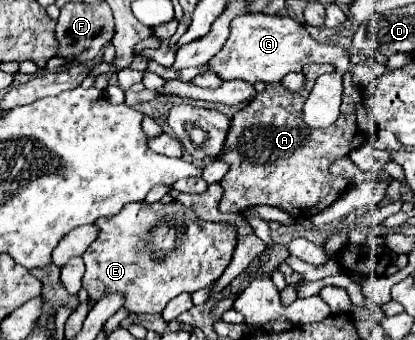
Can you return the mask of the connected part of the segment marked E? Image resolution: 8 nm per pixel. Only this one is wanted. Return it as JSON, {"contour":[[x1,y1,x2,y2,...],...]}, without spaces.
{"contour":[[130,202,116,216,98,218,94,224,100,232,84,254,86,274,82,278,82,284,88,290,88,298,92,302,120,292,124,296,124,308,132,314,162,314,164,306,178,294,196,292,218,280,230,264,232,250,236,246,236,232,232,226,228,226,226,222,204,222,180,202]]}

